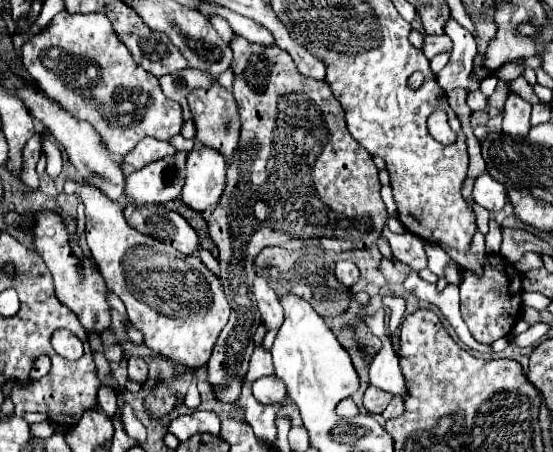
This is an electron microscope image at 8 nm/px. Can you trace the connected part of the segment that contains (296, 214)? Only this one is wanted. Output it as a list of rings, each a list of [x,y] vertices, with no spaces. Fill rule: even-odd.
[[[232,35],[230,49],[234,53],[232,93],[242,119],[242,135],[238,151],[234,153],[234,159],[228,165],[226,189],[208,221],[208,233],[220,249],[222,285],[232,305],[230,323],[226,331],[220,333],[212,357],[208,361],[208,383],[212,385],[214,397],[222,403],[238,401],[242,381],[248,373],[248,361],[254,351],[252,331],[258,327],[258,313],[250,299],[250,287],[254,281],[252,259],[260,253],[260,249],[266,245],[282,245],[286,249],[320,247],[328,251],[366,249],[380,239],[380,231],[388,217],[378,193],[380,181],[378,169],[372,163],[372,155],[366,153],[366,149],[362,149],[362,145],[358,145],[350,137],[342,105],[334,97],[328,81],[316,81],[298,73],[292,57],[278,45],[254,45],[244,37]]]

